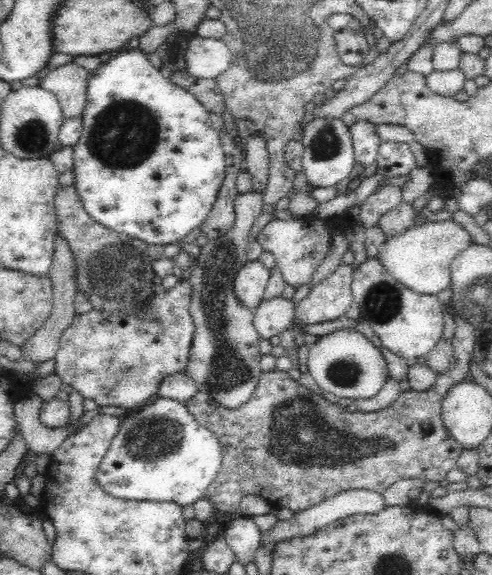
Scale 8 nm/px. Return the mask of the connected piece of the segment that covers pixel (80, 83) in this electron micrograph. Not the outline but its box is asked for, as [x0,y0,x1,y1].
[39,62,91,119]

